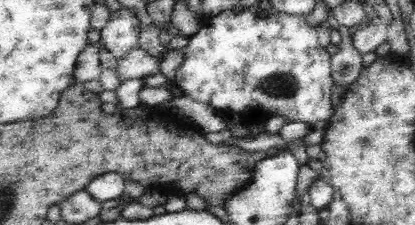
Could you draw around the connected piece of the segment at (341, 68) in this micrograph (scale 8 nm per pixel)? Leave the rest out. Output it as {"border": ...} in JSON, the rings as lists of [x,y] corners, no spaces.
{"border":[[[339,26],[342,38],[340,49],[331,55],[331,69],[333,69],[332,77],[335,85],[350,85],[357,80],[359,73],[363,70],[363,59],[361,53],[353,46],[352,36],[345,26]]]}

